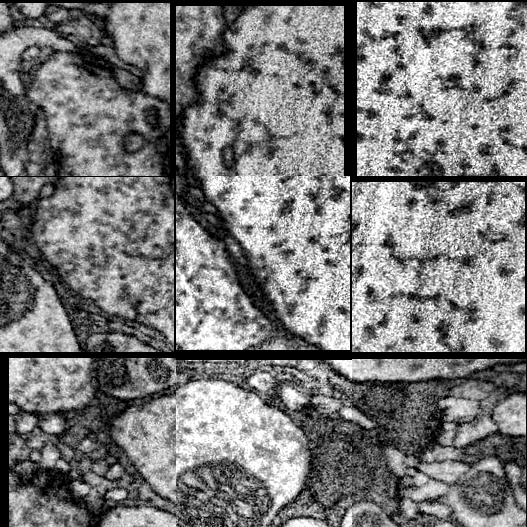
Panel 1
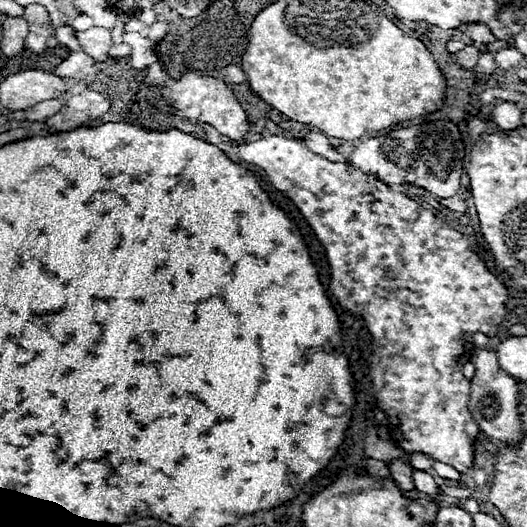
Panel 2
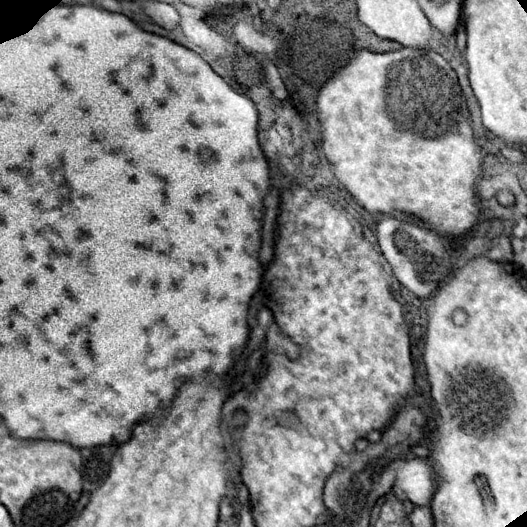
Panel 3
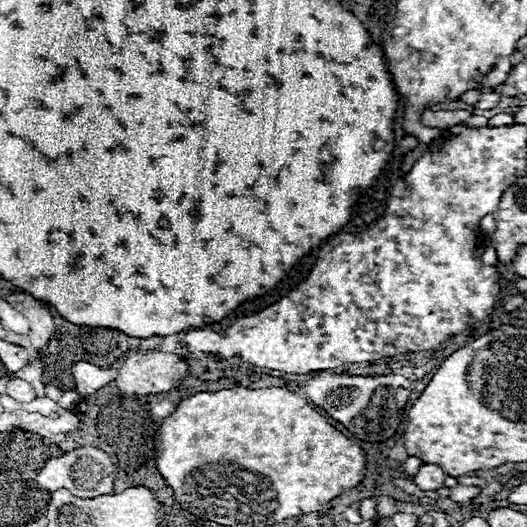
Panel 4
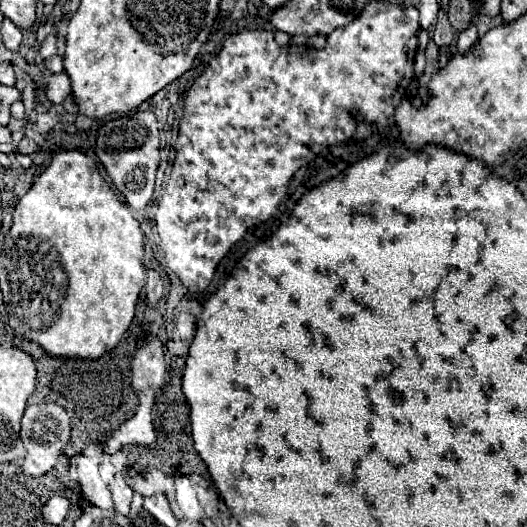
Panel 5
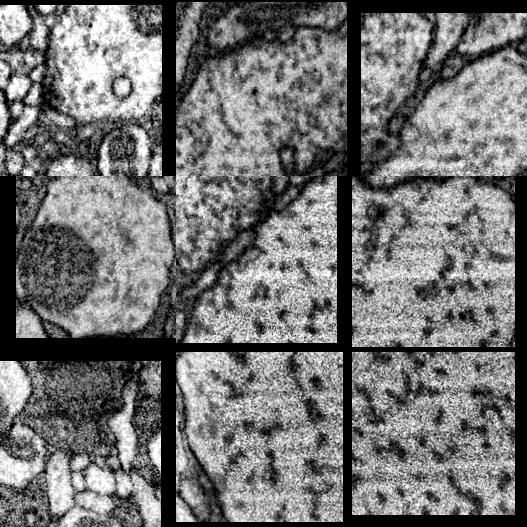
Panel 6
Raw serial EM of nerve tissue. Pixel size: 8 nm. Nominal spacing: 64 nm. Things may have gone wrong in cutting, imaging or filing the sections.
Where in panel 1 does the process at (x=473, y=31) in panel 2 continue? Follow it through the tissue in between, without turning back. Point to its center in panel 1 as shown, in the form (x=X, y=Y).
(x=80, y=488)

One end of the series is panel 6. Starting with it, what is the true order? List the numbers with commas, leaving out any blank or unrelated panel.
6, 3, 1, 5, 4, 2

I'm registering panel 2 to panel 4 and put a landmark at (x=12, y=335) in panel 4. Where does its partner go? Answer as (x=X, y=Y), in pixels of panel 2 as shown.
(x=69, y=86)

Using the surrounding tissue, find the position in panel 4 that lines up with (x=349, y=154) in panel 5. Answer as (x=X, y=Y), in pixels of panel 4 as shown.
(x=377, y=185)

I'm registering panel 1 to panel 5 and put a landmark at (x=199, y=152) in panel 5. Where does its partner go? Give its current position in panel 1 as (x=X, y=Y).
(x=137, y=298)

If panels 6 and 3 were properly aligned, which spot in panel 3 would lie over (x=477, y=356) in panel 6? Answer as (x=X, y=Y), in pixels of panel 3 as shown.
(x=6, y=289)

